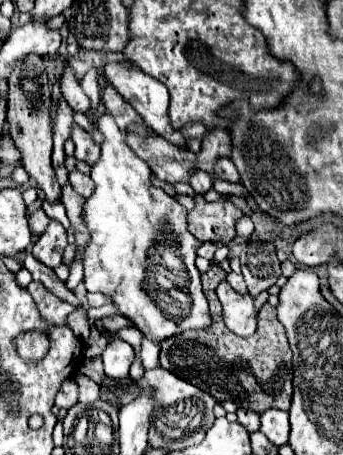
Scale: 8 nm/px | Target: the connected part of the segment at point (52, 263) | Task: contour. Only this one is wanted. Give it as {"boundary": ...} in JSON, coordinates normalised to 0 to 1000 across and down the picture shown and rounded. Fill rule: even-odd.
{"boundary":[[[149,481],[137,508],[114,521],[114,530],[90,543],[90,556],[137,587],[166,587],[178,582],[184,569],[184,552],[195,543],[195,508],[190,499]]]}

